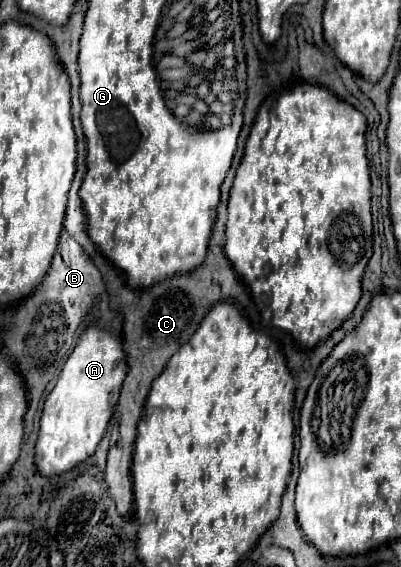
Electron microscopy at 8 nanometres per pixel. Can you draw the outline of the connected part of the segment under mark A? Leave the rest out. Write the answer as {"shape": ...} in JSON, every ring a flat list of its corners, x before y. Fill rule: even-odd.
{"shape":[[88,326,44,402,36,440,36,466,42,476,60,476,94,454,112,418,126,370,126,354,120,338,98,326]]}

